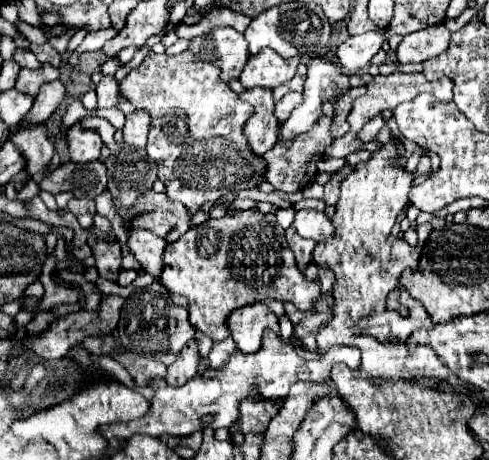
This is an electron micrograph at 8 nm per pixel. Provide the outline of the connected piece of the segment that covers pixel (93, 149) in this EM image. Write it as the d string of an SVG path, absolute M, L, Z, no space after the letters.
M75 124L67 130L67 140L69 140L69 154L73 162L85 164L85 162L99 160L103 140L95 130L85 130L79 124Z

